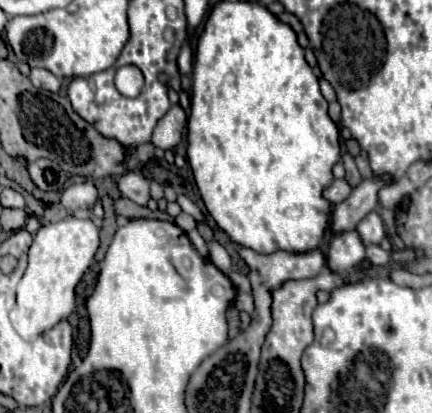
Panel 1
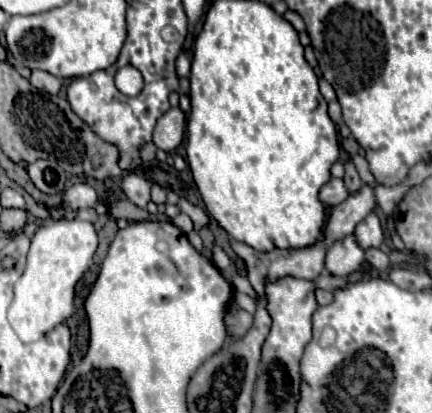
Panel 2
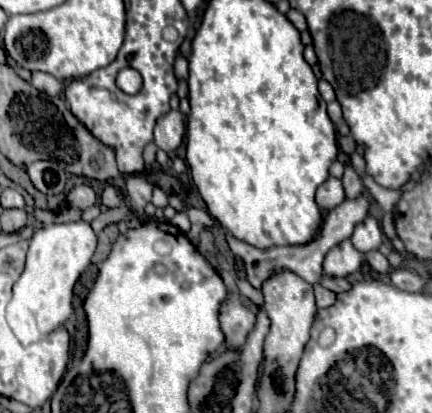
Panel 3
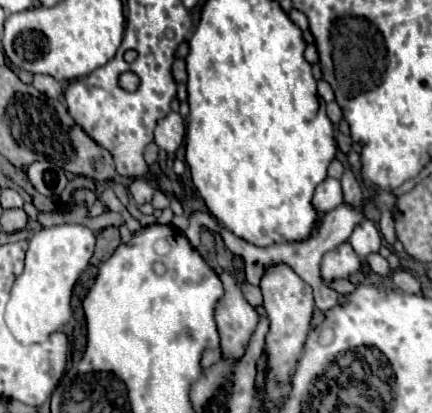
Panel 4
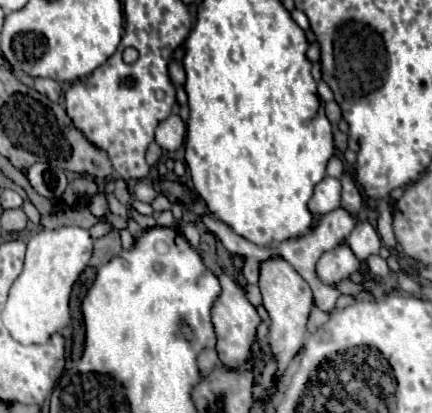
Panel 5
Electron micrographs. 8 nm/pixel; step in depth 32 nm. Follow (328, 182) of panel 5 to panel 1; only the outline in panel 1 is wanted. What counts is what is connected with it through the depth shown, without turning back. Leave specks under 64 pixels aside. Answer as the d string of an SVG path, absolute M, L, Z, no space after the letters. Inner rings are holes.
M334 180L328 188L324 188L324 198L330 204L340 204L350 196L350 192L352 192L352 188L348 186L346 180Z

